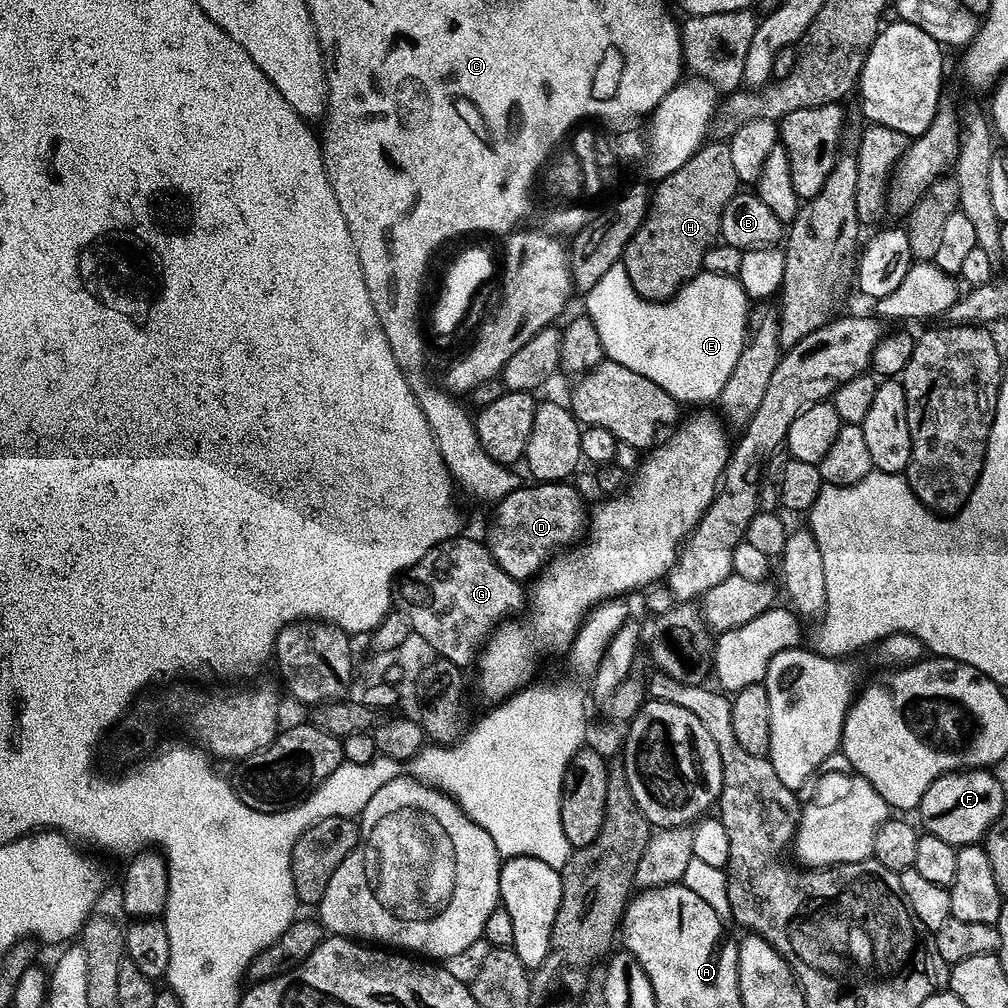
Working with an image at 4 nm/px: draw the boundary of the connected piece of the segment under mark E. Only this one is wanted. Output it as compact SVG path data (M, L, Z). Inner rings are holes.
M618 263L602 274L598 286L586 293L586 300L586 314L591 317L598 336L602 338L605 357L626 366L626 370L634 370L634 374L642 374L642 378L650 378L650 382L662 386L666 394L684 406L704 406L707 400L715 401L719 397L746 343L750 301L739 279L734 276L702 270L691 282L683 284L672 299L645 300L637 294L623 263Z

